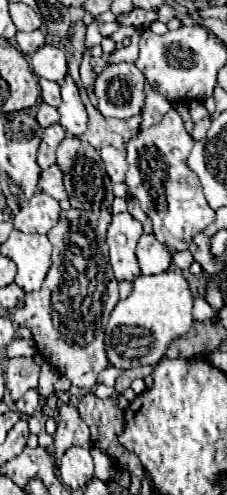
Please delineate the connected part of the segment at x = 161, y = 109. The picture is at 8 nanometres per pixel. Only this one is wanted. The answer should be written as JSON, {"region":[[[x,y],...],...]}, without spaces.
{"region":[[[148,91],[146,93],[146,105],[142,109],[142,123],[140,123],[140,127],[134,133],[144,131],[144,129],[160,123],[170,107],[172,107],[170,101],[164,101],[164,97],[160,97],[156,91]]]}

